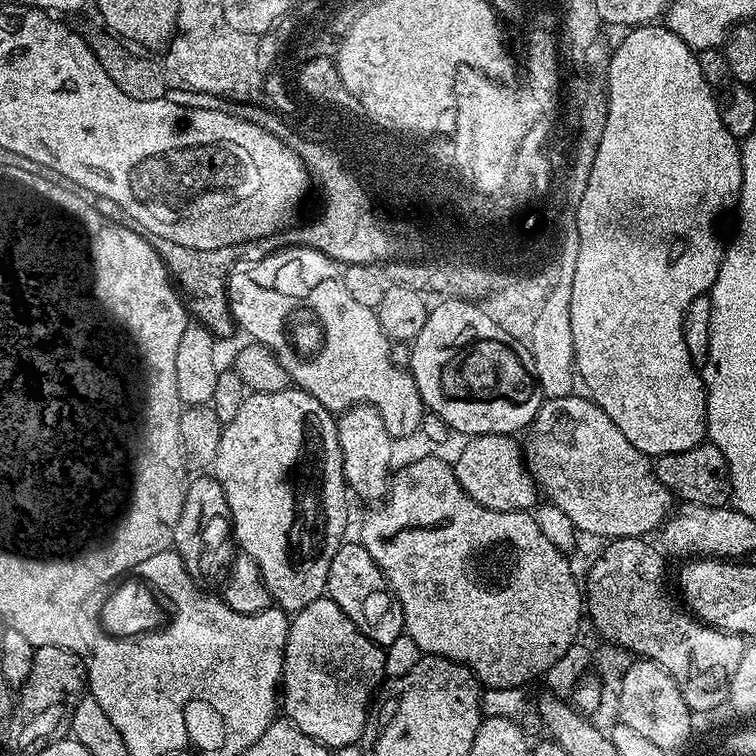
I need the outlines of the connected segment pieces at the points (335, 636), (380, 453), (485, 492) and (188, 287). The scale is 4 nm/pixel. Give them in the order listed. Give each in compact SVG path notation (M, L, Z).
M327 595L318 597L310 602L310 606L291 617L284 647L282 712L294 727L302 730L302 734L314 738L329 750L359 744L374 693L381 687L384 679L384 648L366 638Z
M356 404L353 408L347 408L346 411L339 413L336 421L336 429L338 430L338 446L342 450L342 462L344 463L344 482L348 485L349 493L351 493L355 499L357 496L360 500L376 500L372 502L383 501L385 497L387 497L388 489L390 487L390 473L394 468L392 460L392 443L394 438L386 430L386 422L382 422L382 414L378 414L378 410L374 410L374 406L370 406L369 404Z
M486 434L473 436L454 465L456 477L474 502L499 512L528 512L538 504L538 489L528 468L524 465L524 453L512 436Z
M157 236L151 237L151 241L154 250L168 267L168 275L172 277L191 319L210 330L210 334L216 337L217 341L224 342L232 335L237 335L236 319L232 317L228 305L228 273L233 271L237 263L237 253L230 248L194 250L190 246L178 246L178 242L170 242Z

